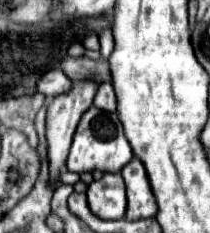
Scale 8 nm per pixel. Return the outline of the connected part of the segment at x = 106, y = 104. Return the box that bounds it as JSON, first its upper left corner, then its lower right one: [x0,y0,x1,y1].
[93,81,115,111]

